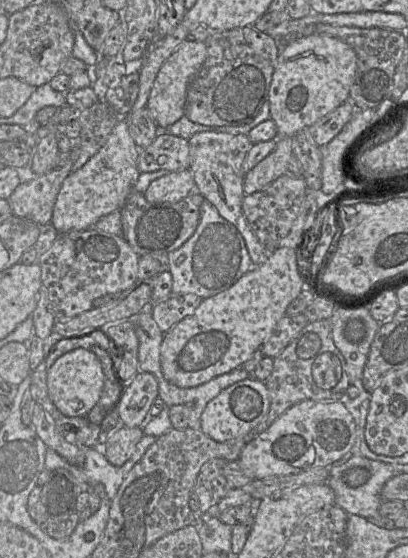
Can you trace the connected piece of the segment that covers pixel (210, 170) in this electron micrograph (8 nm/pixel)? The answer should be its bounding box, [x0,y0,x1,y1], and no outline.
[189,131,271,267]

